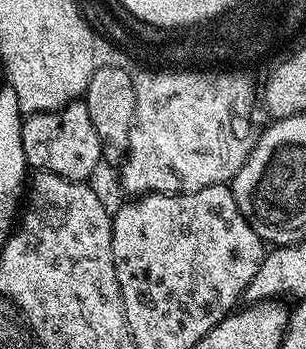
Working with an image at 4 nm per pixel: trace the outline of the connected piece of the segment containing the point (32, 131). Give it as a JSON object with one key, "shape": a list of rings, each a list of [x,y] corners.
{"shape":[[[83,101],[66,103],[59,111],[42,111],[37,115],[26,116],[23,121],[21,141],[28,168],[48,171],[74,183],[90,180],[90,175],[98,169],[103,159],[97,129],[93,129],[89,109]]]}

